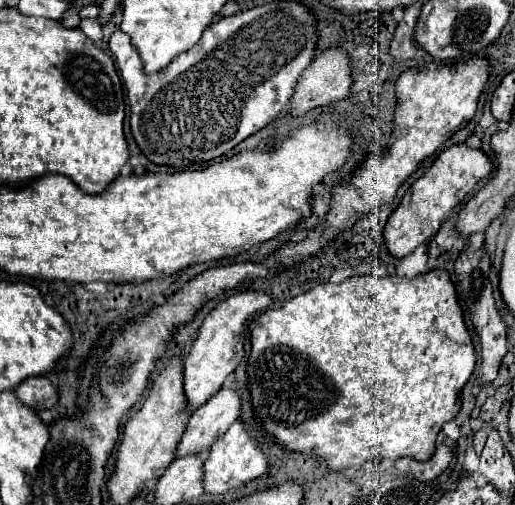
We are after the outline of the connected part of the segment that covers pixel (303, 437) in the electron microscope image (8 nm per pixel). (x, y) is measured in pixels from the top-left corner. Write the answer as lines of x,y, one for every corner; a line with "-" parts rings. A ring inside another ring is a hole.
430,270
414,278
354,276
340,284
332,284
332,282
316,284
312,290
302,292
294,296
292,300
288,300
282,308
262,312
256,320
250,322
250,336
252,336
252,354
248,358
248,380
250,380
248,388
252,392
256,418
262,420
266,432
274,436
276,444
296,450
296,452
304,452
304,454
318,454
328,462
330,470
336,470
336,472
344,472
351,467
359,468
366,460
372,460
372,458
383,459
381,472
386,472
386,470
394,472
395,462
402,457
416,458
416,460
432,458
436,450
436,436
442,430
442,426
460,412
462,388
466,386
476,366
474,342
464,322
456,288
446,270

